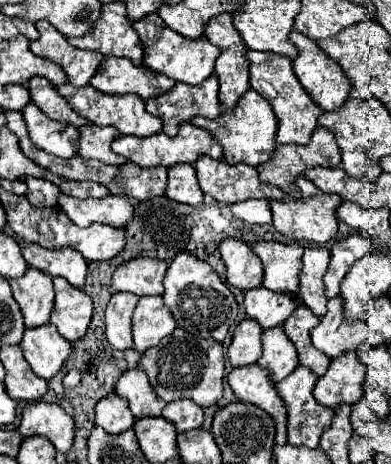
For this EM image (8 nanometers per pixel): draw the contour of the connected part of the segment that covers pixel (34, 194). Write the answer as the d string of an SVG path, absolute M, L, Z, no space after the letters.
M26 177L24 183L28 185L28 201L34 207L54 207L56 205L56 197L60 195L60 189L50 183L48 179L36 179L36 177Z

